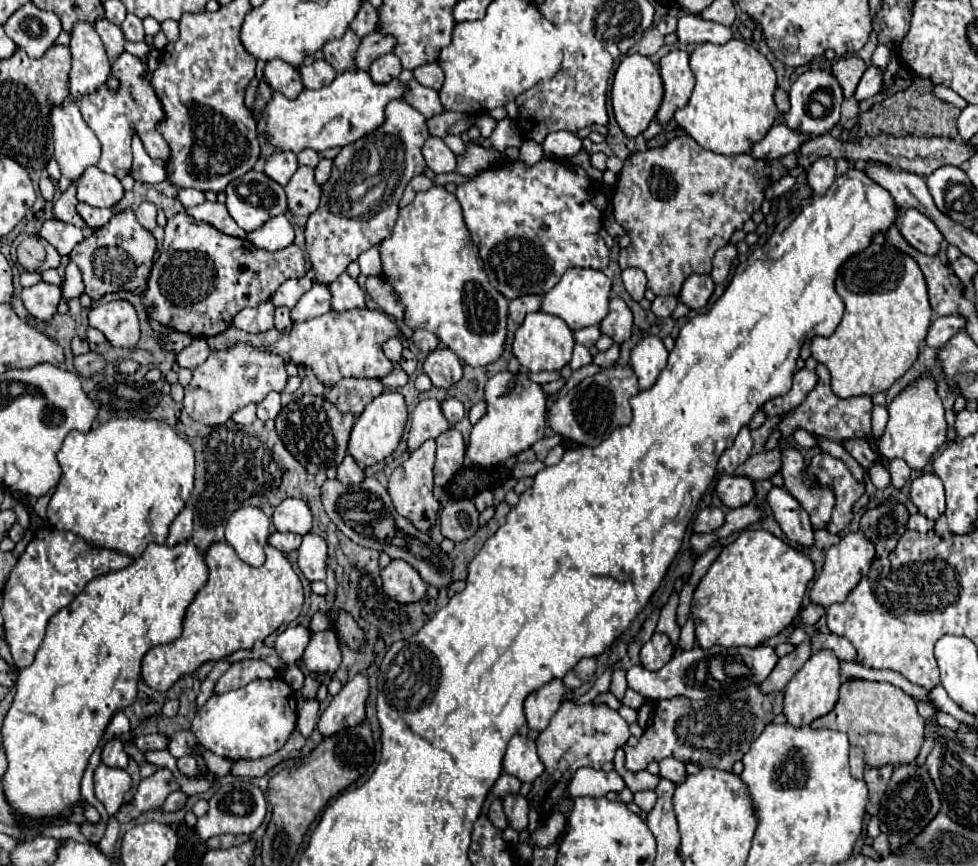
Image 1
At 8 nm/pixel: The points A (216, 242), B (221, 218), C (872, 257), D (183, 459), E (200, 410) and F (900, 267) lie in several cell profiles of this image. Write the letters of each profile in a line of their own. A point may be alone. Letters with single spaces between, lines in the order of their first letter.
A
B
C F
D
E

